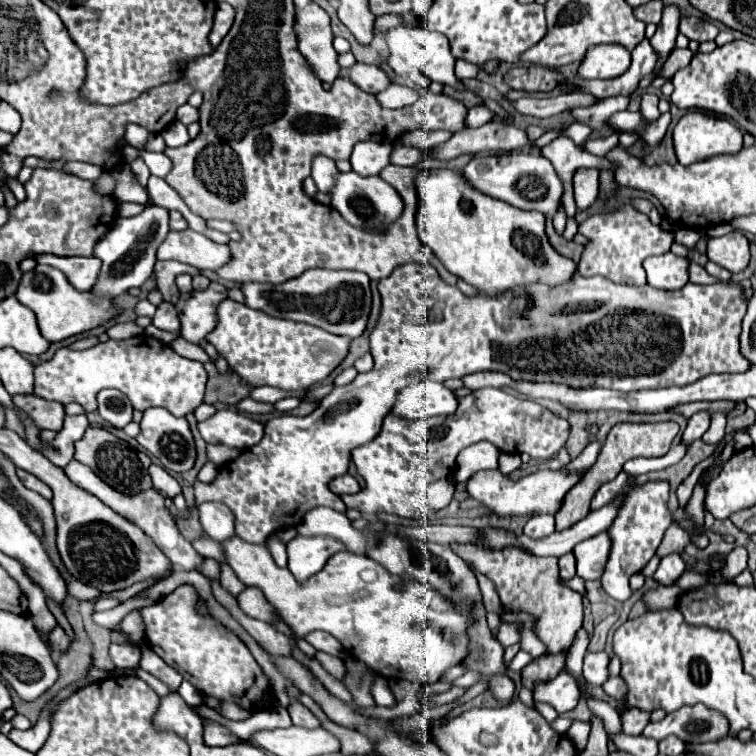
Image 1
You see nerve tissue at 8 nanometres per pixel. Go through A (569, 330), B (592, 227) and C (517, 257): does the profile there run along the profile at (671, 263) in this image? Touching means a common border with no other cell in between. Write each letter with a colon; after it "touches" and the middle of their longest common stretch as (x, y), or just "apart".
A: touches (666, 289)
B: touches (648, 257)
C: apart

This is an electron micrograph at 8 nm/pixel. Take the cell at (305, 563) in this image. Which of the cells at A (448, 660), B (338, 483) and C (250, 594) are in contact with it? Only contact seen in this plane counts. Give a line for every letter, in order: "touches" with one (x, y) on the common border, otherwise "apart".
A: touches (313, 574)
B: apart
C: apart

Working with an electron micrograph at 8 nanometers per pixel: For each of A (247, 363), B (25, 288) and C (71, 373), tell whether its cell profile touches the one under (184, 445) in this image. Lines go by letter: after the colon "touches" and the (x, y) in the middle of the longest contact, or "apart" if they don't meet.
A: apart
B: apart
C: touches (165, 409)

